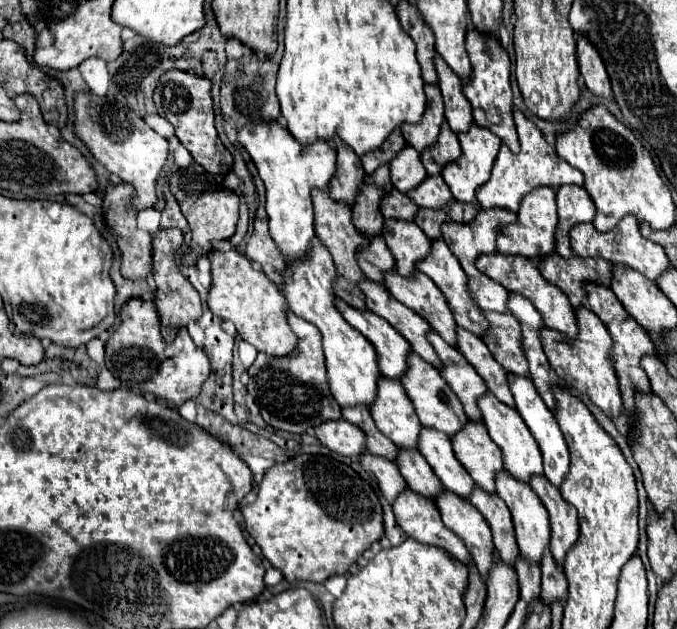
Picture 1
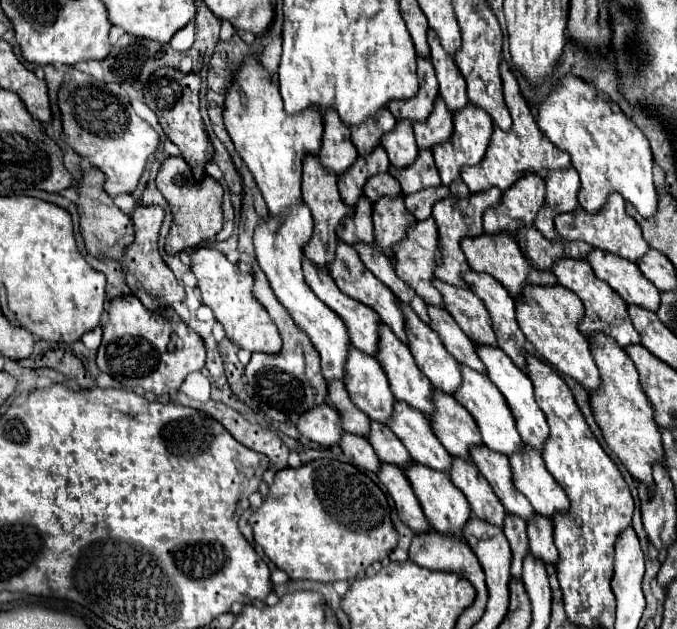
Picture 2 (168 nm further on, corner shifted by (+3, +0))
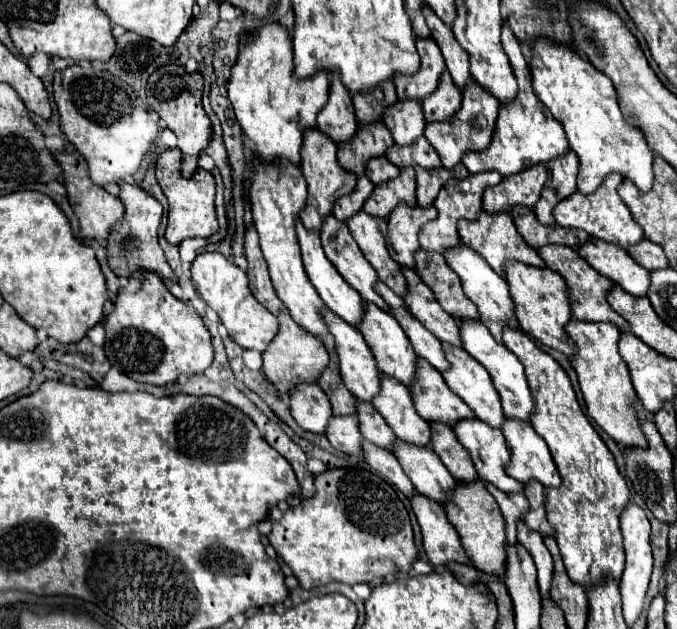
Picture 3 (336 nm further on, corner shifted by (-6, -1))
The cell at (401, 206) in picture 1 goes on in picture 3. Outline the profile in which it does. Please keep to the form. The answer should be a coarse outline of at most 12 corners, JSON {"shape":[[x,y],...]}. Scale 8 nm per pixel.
{"shape":[[385,156],[367,164],[367,178],[379,186],[395,180],[399,168]]}

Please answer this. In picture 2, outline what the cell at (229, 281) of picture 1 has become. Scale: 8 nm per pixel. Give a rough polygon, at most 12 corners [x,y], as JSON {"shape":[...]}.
{"shape":[[220,251],[190,255],[202,303],[240,349],[274,353],[278,327]]}

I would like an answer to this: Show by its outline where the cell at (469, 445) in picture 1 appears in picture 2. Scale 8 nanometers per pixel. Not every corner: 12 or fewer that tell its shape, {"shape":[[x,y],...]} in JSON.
{"shape":[[434,389],[428,421],[450,455],[470,457],[482,443],[472,415]]}

